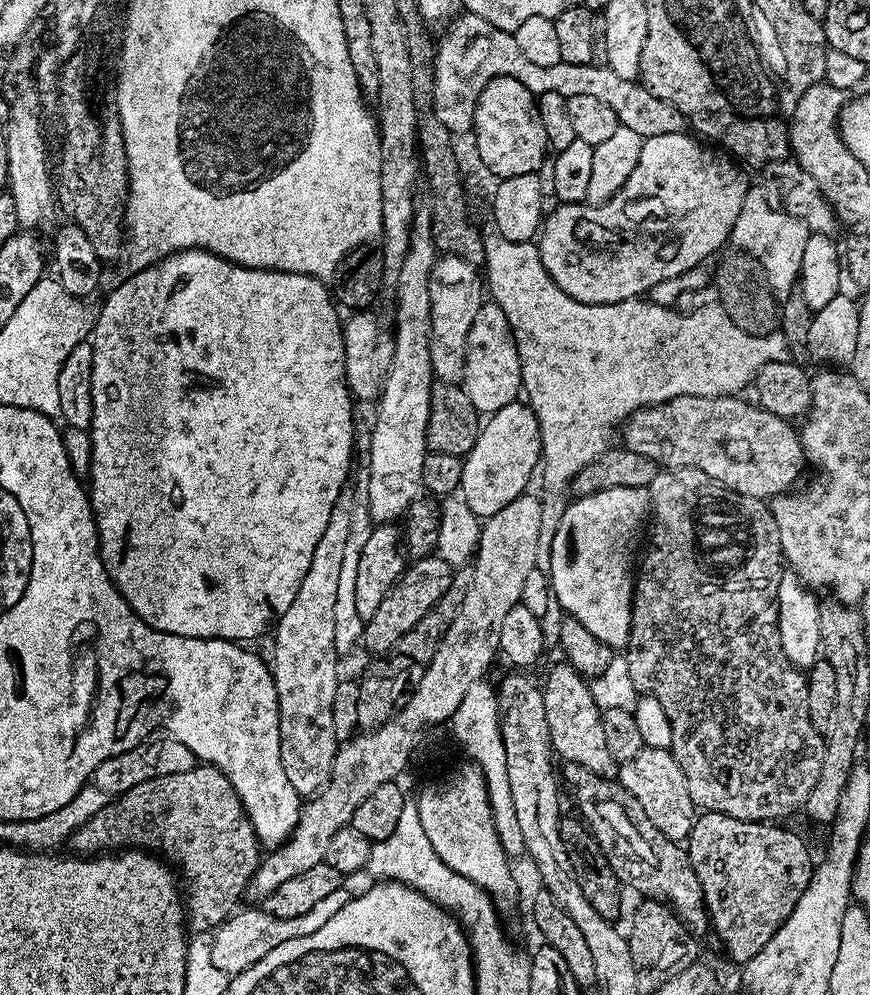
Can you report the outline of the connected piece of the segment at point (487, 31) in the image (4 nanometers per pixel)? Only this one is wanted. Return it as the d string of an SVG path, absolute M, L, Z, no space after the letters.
M465 11L451 21L448 33L436 44L436 81L434 82L434 110L438 119L452 132L461 138L474 129L476 103L482 90L494 78L509 76L522 86L526 86L533 94L553 92L569 97L574 94L594 94L594 98L606 102L614 114L618 114L623 127L634 130L634 134L645 138L658 134L674 134L685 131L686 117L670 102L662 102L643 83L636 80L618 78L614 70L603 68L597 64L565 64L554 66L537 66L518 50L515 35L495 28L486 18L478 18L478 14Z

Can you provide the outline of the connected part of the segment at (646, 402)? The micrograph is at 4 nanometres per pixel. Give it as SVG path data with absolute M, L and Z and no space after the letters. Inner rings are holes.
M494 230L489 231L484 236L485 244L485 265L486 271L486 288L490 293L491 299L500 306L506 314L506 319L512 327L513 338L517 344L518 358L521 362L521 382L523 384L523 395L526 397L527 403L530 405L532 413L538 418L538 426L540 427L540 459L542 461L542 476L544 472L544 488L549 492L549 496L543 497L543 506L549 513L559 514L566 507L566 499L564 500L563 492L567 493L572 486L572 480L578 474L578 470L582 470L586 466L590 466L590 462L594 462L601 454L607 452L613 447L614 440L612 435L617 435L618 429L623 425L628 417L636 413L640 408L648 408L652 404L661 404L670 398L678 398L679 396L731 396L739 393L739 388L744 388L753 383L758 374L758 370L762 370L762 366L766 366L772 360L774 362L782 362L783 360L792 360L792 351L788 348L788 342L784 337L784 333L777 330L769 332L766 336L755 336L746 330L742 330L742 326L738 326L730 318L730 314L726 314L726 310L718 302L712 304L704 304L701 308L696 308L693 312L688 312L683 316L682 313L676 312L671 307L663 308L660 305L652 304L647 298L637 298L635 300L623 300L617 304L587 304L586 302L578 302L574 298L570 298L566 294L566 290L562 290L562 286L558 286L558 282L554 282L554 278L550 278L550 274L546 270L546 266L542 266L542 258L540 257L540 249L535 243L515 244L506 238L502 238Z

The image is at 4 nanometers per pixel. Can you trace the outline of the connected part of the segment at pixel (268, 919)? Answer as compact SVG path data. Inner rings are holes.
M341 886L334 890L334 894L321 898L314 910L309 910L307 914L298 918L271 916L260 906L252 906L256 908L248 908L245 912L237 910L215 929L212 938L214 966L218 966L218 970L222 970L229 978L234 977L242 970L254 966L262 958L266 958L266 954L270 954L274 946L282 946L282 942L290 942L290 938L302 938L306 934L314 934L314 930L322 930L322 926L326 926L326 922L330 922L330 918L334 918L334 914L338 914L338 910L342 910L342 906L346 906L349 899L347 887Z

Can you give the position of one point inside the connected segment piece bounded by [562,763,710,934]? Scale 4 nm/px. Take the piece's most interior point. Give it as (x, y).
(640, 855)

